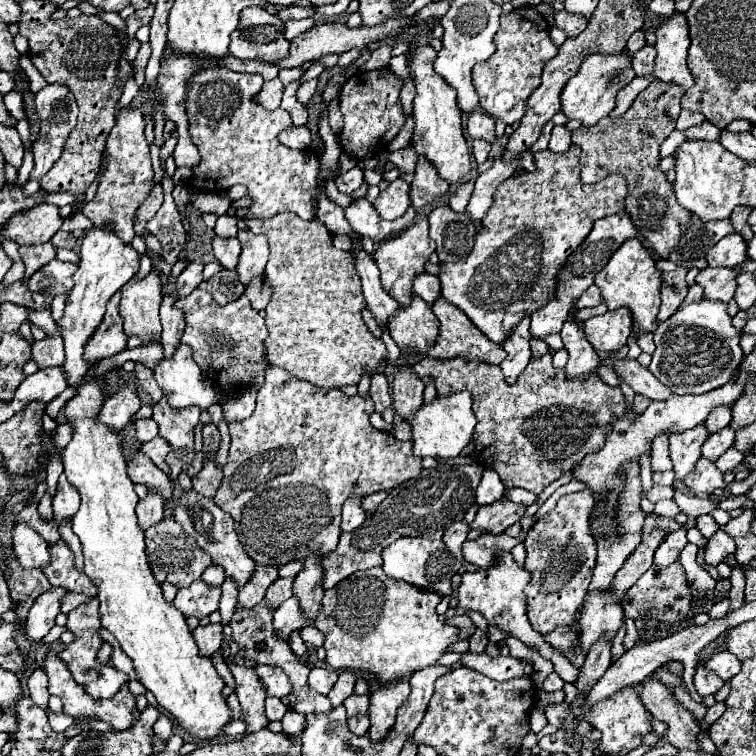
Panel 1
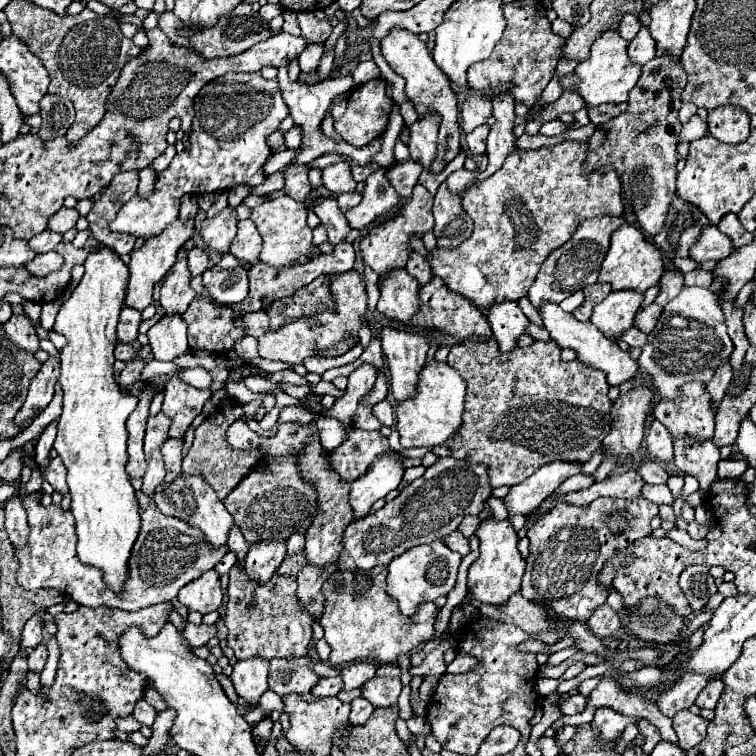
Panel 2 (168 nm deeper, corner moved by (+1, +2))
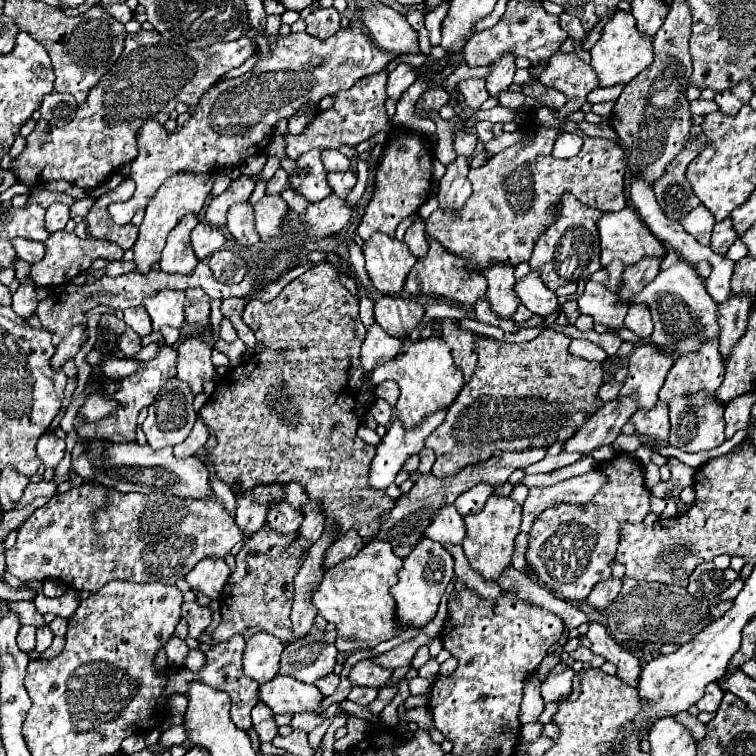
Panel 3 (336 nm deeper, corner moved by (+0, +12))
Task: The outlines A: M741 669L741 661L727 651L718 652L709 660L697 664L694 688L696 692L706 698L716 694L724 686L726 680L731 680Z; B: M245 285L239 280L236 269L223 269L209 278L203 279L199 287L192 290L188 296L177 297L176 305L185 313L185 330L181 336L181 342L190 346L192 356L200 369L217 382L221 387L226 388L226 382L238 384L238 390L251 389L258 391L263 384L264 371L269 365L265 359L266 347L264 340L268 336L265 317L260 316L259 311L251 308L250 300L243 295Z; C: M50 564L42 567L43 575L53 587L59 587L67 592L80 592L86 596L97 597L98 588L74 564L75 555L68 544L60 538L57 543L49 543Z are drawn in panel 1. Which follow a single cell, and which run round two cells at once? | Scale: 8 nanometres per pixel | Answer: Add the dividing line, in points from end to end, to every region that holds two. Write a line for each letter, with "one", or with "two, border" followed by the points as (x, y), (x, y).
A: two, border (703, 663), (708, 670), (711, 670), (725, 680)
B: two, border (199, 287), (207, 291), (219, 304), (225, 304), (243, 295)
C: one

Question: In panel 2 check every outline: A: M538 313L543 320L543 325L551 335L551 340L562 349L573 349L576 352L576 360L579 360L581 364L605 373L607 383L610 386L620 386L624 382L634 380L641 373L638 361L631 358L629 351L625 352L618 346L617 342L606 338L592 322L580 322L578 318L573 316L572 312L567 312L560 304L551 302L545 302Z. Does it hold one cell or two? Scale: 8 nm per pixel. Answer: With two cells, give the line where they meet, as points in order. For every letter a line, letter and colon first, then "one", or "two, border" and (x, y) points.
A: one

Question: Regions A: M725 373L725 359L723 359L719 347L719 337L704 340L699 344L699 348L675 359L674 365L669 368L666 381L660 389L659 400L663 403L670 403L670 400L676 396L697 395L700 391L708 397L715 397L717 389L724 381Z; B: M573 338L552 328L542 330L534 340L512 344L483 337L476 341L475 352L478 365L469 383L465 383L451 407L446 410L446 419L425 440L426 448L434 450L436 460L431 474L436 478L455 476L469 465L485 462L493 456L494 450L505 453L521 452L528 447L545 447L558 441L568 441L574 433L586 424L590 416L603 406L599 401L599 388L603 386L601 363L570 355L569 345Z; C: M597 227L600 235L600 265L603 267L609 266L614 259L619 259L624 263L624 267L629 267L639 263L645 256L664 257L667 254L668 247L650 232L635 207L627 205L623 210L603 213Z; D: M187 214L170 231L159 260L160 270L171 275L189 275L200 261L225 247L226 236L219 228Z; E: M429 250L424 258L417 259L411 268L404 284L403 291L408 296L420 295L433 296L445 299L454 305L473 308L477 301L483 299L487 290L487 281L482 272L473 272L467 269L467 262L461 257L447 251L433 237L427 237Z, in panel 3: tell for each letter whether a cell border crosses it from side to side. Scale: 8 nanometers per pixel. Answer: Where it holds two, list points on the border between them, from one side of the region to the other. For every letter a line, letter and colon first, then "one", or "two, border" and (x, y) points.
A: one
B: one
C: one
D: two, border (200, 222), (190, 233), (192, 249), (200, 260)
E: one

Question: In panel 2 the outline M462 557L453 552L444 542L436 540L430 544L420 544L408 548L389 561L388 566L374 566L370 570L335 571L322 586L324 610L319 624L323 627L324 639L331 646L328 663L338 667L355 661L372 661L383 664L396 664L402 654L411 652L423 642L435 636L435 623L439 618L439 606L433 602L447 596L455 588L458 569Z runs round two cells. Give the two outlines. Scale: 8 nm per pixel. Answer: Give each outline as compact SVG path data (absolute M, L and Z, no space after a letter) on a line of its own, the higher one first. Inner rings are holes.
M440 540L408 548L405 553L398 554L389 561L386 592L396 598L402 614L412 617L412 614L416 613L418 605L433 602L439 596L447 596L455 588L461 561L461 554L453 552Z
M374 566L370 570L335 571L322 586L324 610L318 622L325 630L324 639L331 646L328 660L331 666L349 665L355 661L372 661L378 665L396 664L399 656L410 656L417 646L432 640L435 636L435 620L439 618L439 606L435 602L426 602L418 605L412 617L402 614L396 598L386 592L387 576L387 566Z

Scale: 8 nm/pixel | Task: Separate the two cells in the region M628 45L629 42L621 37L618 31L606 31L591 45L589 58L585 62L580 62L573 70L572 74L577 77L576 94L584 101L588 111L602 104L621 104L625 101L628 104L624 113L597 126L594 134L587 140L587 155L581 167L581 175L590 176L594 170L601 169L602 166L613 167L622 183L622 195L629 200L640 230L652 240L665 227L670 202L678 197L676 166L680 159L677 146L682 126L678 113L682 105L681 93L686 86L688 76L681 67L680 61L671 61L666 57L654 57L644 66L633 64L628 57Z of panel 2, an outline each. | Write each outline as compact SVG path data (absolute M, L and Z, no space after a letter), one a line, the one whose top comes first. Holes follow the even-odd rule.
M606 31L591 45L590 56L573 70L577 77L576 94L584 101L588 111L602 104L621 104L628 99L629 92L637 85L642 66L633 64L628 57L629 42L618 31Z
M666 57L649 60L642 66L637 85L629 92L627 110L597 126L587 140L587 155L581 175L590 176L602 166L613 167L622 183L622 195L629 200L640 230L651 240L665 227L670 202L678 197L676 166L680 159L677 146L682 126L678 113L687 78L680 61L671 61Z

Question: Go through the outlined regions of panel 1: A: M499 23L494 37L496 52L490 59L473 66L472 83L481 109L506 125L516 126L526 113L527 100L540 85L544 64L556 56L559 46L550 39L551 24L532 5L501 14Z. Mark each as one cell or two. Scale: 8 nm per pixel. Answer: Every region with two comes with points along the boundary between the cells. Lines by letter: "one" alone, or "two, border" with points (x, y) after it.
A: one

